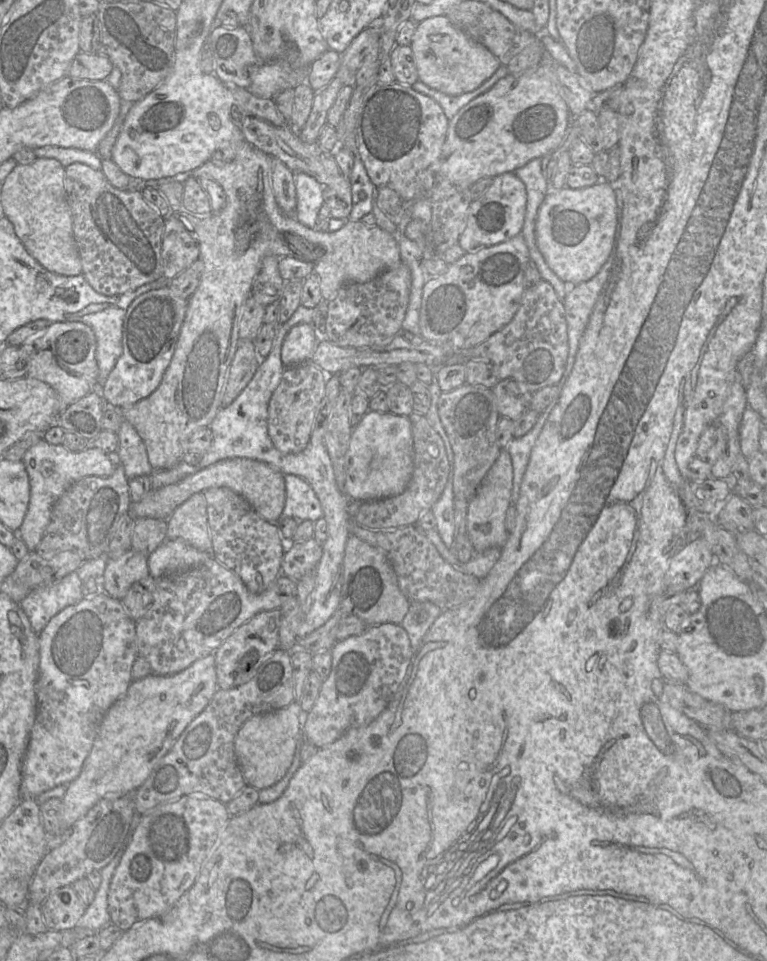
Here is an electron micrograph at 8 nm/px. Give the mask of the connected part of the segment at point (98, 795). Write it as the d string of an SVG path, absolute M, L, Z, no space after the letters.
M214 653L196 660L179 673L167 676L150 674L132 681L127 692L110 707L103 718L92 750L85 759L79 776L67 785L66 794L62 799L60 832L69 831L73 824L84 817L104 796L136 791L176 743L186 727L210 703L217 689Z

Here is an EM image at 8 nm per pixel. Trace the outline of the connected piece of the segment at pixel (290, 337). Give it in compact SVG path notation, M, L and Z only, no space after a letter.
M302 323L292 327L282 345L282 363L288 368L300 363L310 362L317 344L313 325Z

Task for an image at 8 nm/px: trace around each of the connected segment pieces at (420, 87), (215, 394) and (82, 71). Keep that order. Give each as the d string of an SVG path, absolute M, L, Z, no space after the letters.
M501 64L494 74L484 81L478 88L461 95L448 95L426 86L423 82L417 81L411 87L424 95L433 98L443 109L446 117L450 120L466 104L474 98L487 92L494 84L509 74L507 65Z
M243 142L243 148L241 148L235 158L234 161L225 164L214 164L211 160L204 163L202 166L197 168L193 173L196 179L200 178L208 178L212 179L217 182L225 192L226 195L226 204L224 208L217 213L211 213L207 216L198 216L192 214L188 211L179 211L178 213L174 213L176 218L180 220L186 229L191 232L192 230L197 235L197 242L199 243L200 248L200 256L199 260L203 262L204 268L201 275L200 283L194 293L188 299L188 306L186 310L186 315L182 326L180 328L180 332L177 338L175 350L169 366L165 370L162 380L159 386L154 390L148 397L138 401L137 403L124 406L119 408L123 420L128 421L132 424L132 426L136 429L140 437L142 438L146 451L148 454L148 460L150 465L153 467L154 470L161 470L161 469L170 469L182 461L182 458L186 452L186 442L189 440L191 435L201 427L209 427L210 423L218 413L219 409L221 408L221 396L222 391L225 386L227 372L229 366L233 360L233 357L236 353L238 341L239 341L239 324L242 309L244 306L245 301L251 295L252 291L252 284L257 276L262 260L269 255L274 255L277 257L293 257L297 260L304 261L310 263L313 267L314 273L316 273L319 277L320 282L320 289L323 297L323 301L330 302L333 300L339 291L339 289L348 282L356 282L356 283L366 283L374 278L376 278L381 273L397 268L402 262L400 258L400 250L398 240L395 235L390 234L380 228L379 226L367 226L365 223L360 221L352 221L349 220L347 223L340 229L334 232L330 231L321 231L315 228L309 228L303 224L301 224L294 215L286 215L281 211L278 204L276 203L274 192L271 186L271 159L273 157L269 156L268 154L254 148L249 143Z
M80 52L72 61L67 76L79 80L104 81L114 65L105 56Z

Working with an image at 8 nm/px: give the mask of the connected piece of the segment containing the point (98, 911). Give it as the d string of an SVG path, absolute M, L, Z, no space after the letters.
M123 845L116 856L100 870L101 884L95 891L92 903L86 907L85 913L77 922L76 927L97 932L110 923L108 912L108 892L115 869L119 865L127 846Z

